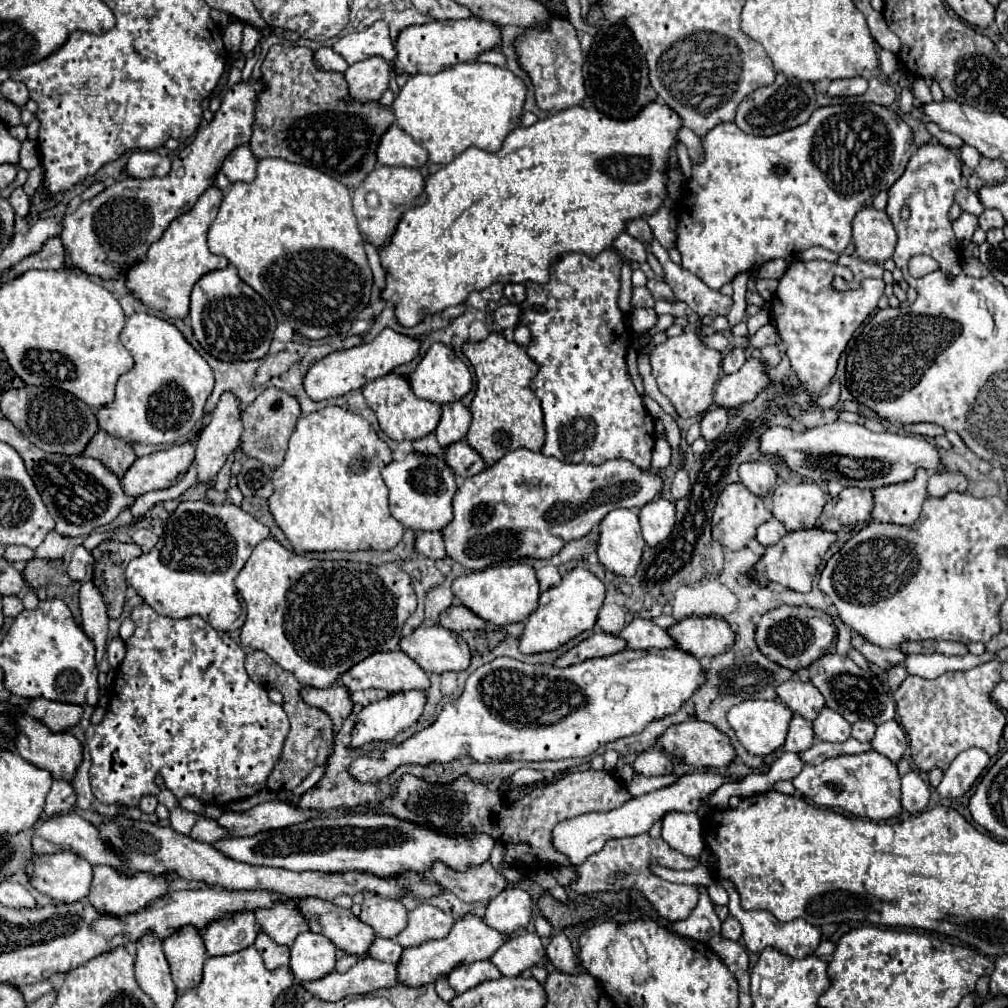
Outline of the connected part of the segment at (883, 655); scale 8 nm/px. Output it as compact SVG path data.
M853 635L851 645L853 645L853 649L857 649L869 663L873 663L873 665L879 667L879 669L895 667L895 665L899 665L899 663L905 659L905 655L903 655L897 647L883 649L883 647L877 647L877 645L865 641L861 635Z

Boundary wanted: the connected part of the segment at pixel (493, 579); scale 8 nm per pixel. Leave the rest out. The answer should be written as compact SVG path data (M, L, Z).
M515 563L507 567L499 565L467 573L463 577L457 577L451 589L465 607L495 625L511 625L517 621L525 621L537 609L539 601L539 581L535 577L535 569L527 563Z

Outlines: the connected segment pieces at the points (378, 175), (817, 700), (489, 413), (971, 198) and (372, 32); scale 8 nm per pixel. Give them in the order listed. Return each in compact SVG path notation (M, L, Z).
M375 167L365 181L355 189L353 193L353 211L359 223L361 235L371 241L375 247L381 247L389 241L389 237L395 233L399 217L409 211L411 207L425 203L425 191L423 191L425 179L419 169L413 167Z
M789 679L781 683L777 689L777 699L783 701L793 713L799 713L803 719L813 721L817 713L825 707L823 695L809 681Z
M491 333L485 341L467 341L463 345L463 355L471 361L477 375L477 391L471 401L473 423L465 441L481 455L487 467L519 447L541 451L545 443L543 411L539 399L529 389L529 383L537 373L537 365L529 359L525 349L513 341L509 343L499 333Z
M961 187L961 189L957 191L955 201L961 205L963 211L973 213L973 215L977 215L977 217L979 217L979 213L985 211L985 207L983 207L983 203L979 201L979 197L977 197L975 193L971 193L967 187Z
M375 21L369 29L361 33L349 33L337 39L333 51L339 53L349 65L359 63L367 57L383 57L389 63L395 59L395 47L389 39L389 29L385 21Z

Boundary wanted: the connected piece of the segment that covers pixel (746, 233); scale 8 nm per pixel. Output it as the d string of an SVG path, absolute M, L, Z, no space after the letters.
M843 103L843 105L819 107L819 109L815 109L815 113L809 117L809 121L805 125L771 135L771 137L747 135L735 123L723 123L723 125L717 125L715 129L707 131L707 135L701 137L701 145L705 151L705 159L701 163L693 163L691 177L687 181L691 197L687 197L683 201L683 207L677 211L677 221L679 221L677 249L681 253L681 265L687 271L695 273L707 287L719 291L725 283L731 283L737 273L759 269L763 263L767 263L771 259L793 257L813 245L821 245L825 249L841 253L851 243L851 237L853 237L851 235L851 221L853 221L855 213L859 209L867 207L867 201L871 205L873 197L883 189L883 173L885 173L885 189L889 189L903 175L903 169L907 167L907 161L911 159L911 153L913 153L913 133L909 129L909 125L889 107L881 107L875 103Z

